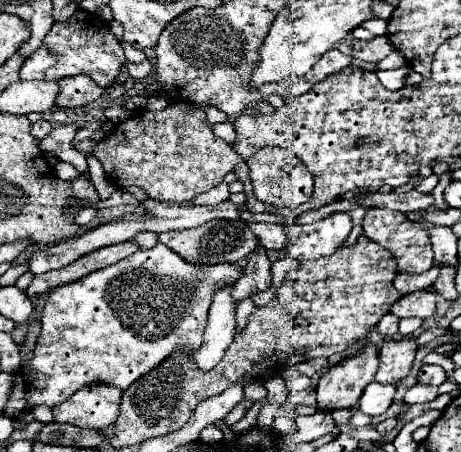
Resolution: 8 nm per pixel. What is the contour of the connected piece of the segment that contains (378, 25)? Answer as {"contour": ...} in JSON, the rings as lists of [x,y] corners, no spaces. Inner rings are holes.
{"contour":[[[377,17],[364,22],[361,26],[370,31],[375,36],[387,34],[388,22]]]}

